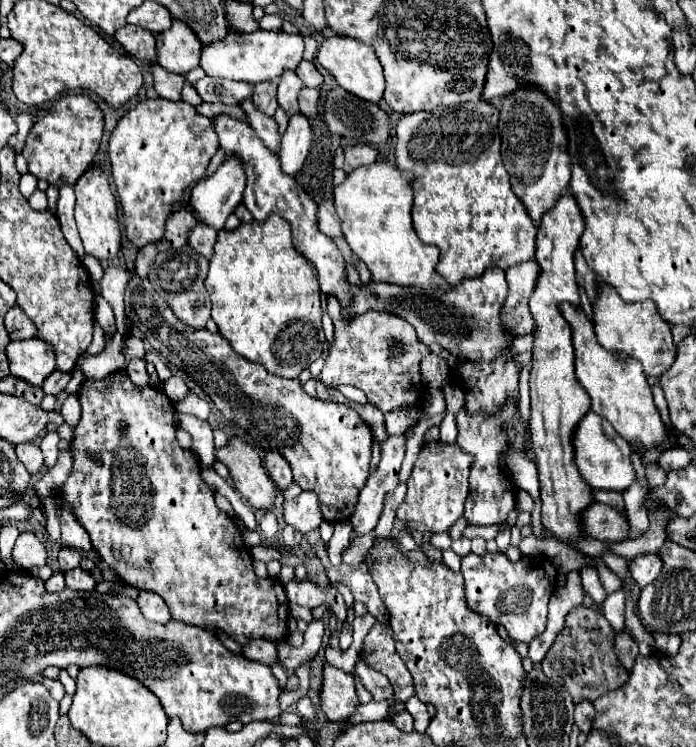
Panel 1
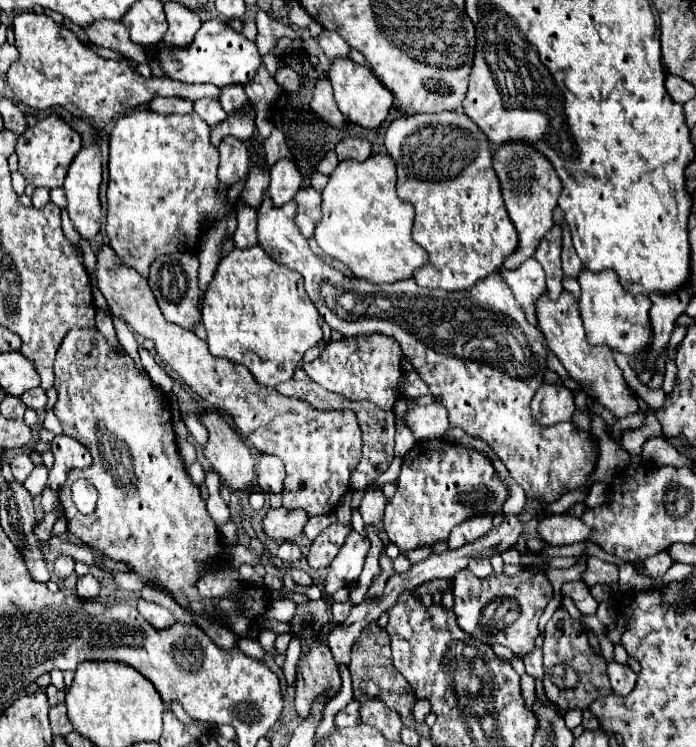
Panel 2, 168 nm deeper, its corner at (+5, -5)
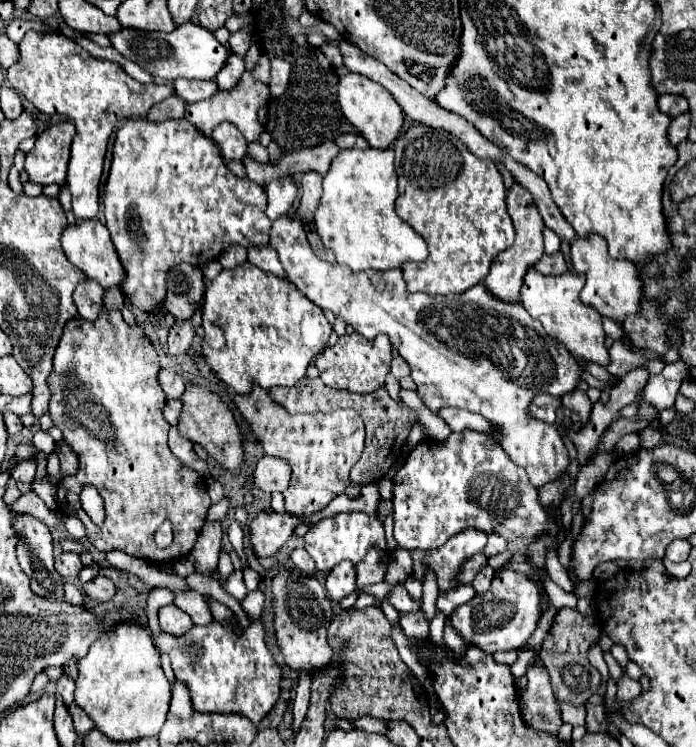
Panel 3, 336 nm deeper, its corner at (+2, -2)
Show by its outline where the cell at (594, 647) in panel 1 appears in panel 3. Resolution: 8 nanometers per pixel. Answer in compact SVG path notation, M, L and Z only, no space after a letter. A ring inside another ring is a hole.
M574 608L558 610L554 628L548 634L548 638L544 640L540 660L546 666L546 670L550 672L554 696L560 702L568 702L568 704L576 704L576 706L586 704L588 698L598 690L600 680L602 680L600 672L588 662L588 650L592 648L592 644L598 644L598 640L600 640L600 626L596 624L596 620L592 616L582 616Z

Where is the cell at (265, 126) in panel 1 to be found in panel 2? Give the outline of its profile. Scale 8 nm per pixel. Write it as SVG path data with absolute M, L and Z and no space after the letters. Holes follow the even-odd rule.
M233 85L233 87L225 87L221 89L221 97L219 97L221 107L231 115L231 113L243 113L245 103L247 103L247 95L243 93L241 85Z

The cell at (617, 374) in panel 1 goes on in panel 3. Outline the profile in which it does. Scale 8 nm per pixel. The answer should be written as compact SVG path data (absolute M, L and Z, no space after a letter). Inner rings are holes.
M530 268L524 276L522 306L534 320L538 320L544 326L550 338L554 338L558 344L564 344L570 350L570 354L578 360L582 368L586 360L592 360L600 366L608 366L608 350L604 346L606 334L602 330L602 318L596 310L582 306L580 300L582 286L584 278L578 278L578 274L566 272L560 276L544 276L538 270Z

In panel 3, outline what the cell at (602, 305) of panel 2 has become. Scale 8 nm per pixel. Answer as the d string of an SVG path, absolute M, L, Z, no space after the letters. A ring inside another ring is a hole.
M590 234L590 238L574 238L570 248L570 260L576 274L582 274L586 278L586 286L582 288L582 302L596 308L602 316L612 318L614 322L624 322L628 314L634 314L640 310L642 300L642 282L638 280L638 270L632 262L626 262L624 258L610 258L606 254L606 240L598 238L596 234Z

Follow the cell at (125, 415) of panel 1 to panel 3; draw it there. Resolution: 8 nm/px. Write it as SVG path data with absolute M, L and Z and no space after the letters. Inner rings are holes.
M102 310L102 314L100 314L94 322L90 322L90 320L82 318L82 316L74 316L70 322L66 322L66 330L62 330L62 340L66 340L66 344L74 346L74 358L68 360L68 354L66 354L66 360L64 360L64 354L62 354L62 360L60 360L60 350L58 350L58 354L54 354L52 372L50 372L48 380L46 380L46 384L50 386L50 406L48 406L48 414L50 414L52 422L54 422L54 426L62 430L64 442L68 442L68 446L70 446L72 450L76 450L76 454L78 454L78 472L76 472L74 476L62 478L62 480L58 482L58 508L66 510L66 514L74 514L76 518L80 518L82 524L86 526L88 540L90 540L98 550L102 550L102 552L122 550L122 552L126 552L126 554L130 554L130 556L136 556L136 558L142 558L142 560L148 560L148 562L156 562L156 560L166 562L166 560L174 560L176 556L188 554L188 542L196 542L196 538L198 538L198 534L200 534L200 530L202 530L202 526L204 526L206 512L208 512L212 500L210 500L210 496L208 496L208 492L206 492L204 478L202 478L198 472L194 472L192 468L188 468L186 464L182 464L182 462L170 452L170 448L168 448L168 428L170 428L170 424L168 424L168 422L164 420L164 416L162 416L162 408L164 408L164 404L166 404L166 396L164 396L164 392L162 392L162 388L160 388L160 384L158 384L158 372L160 372L158 354L156 354L152 342L148 340L144 328L142 328L140 324L134 324L134 326L126 324L124 318L122 318L122 314L120 314L118 310L112 310L112 312ZM86 484L94 486L94 488L100 492L102 500L104 500L106 520L104 520L102 526L94 526L92 520L88 518L88 514L82 510L80 492L82 492L82 486L86 486ZM164 520L170 520L170 522L172 522L174 540L172 540L172 544L170 544L168 548L164 548L166 552L164 552L164 554L158 554L158 558L156 558L156 548L158 548L158 546L154 544L154 532L160 528L160 524L162 524Z

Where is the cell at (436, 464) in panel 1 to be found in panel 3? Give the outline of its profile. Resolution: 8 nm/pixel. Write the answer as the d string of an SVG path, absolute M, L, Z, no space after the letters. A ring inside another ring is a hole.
M474 430L452 432L448 440L436 442L432 438L422 440L408 456L406 464L394 476L394 538L400 548L412 550L436 550L454 534L476 528L486 534L496 532L506 540L514 538L540 538L540 534L556 534L556 524L548 518L546 510L538 502L538 492L530 486L526 472L516 466L508 454L490 436Z

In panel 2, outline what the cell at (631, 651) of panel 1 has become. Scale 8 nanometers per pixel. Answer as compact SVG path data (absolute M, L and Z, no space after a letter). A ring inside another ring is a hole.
M611 661L607 665L607 673L609 673L609 679L611 679L611 687L613 687L613 691L617 695L627 695L627 693L633 691L635 681L637 681L637 675L631 671L629 665Z

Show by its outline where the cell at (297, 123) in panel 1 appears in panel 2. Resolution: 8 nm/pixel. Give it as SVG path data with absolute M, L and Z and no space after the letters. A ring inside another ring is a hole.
M283 157L271 167L271 183L267 193L279 207L295 197L295 193L299 191L299 183L301 183L301 173L297 165L293 163L291 157Z

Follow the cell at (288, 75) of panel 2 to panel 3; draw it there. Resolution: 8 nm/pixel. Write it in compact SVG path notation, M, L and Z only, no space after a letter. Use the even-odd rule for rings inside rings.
M272 58L270 84L268 84L270 96L280 96L286 90L288 80L290 80L290 64L282 58Z

